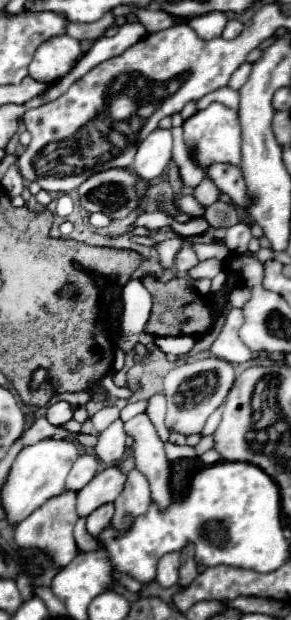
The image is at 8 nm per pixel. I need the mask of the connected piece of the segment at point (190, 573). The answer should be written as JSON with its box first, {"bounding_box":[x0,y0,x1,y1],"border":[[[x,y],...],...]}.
{"bounding_box":[180,546,198,588],"border":[[[186,546],[182,550],[182,566],[180,566],[180,588],[186,588],[192,584],[192,580],[198,576],[198,564],[194,562],[194,548]]]}

